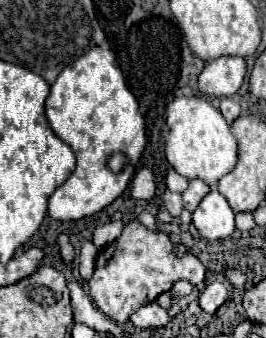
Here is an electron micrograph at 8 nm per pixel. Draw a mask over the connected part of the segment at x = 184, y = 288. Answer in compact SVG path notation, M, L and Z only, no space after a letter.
M178 280L178 282L174 282L172 288L168 290L168 294L172 294L174 298L182 298L182 296L186 296L186 294L190 294L190 292L192 292L192 284L186 282L186 280Z

